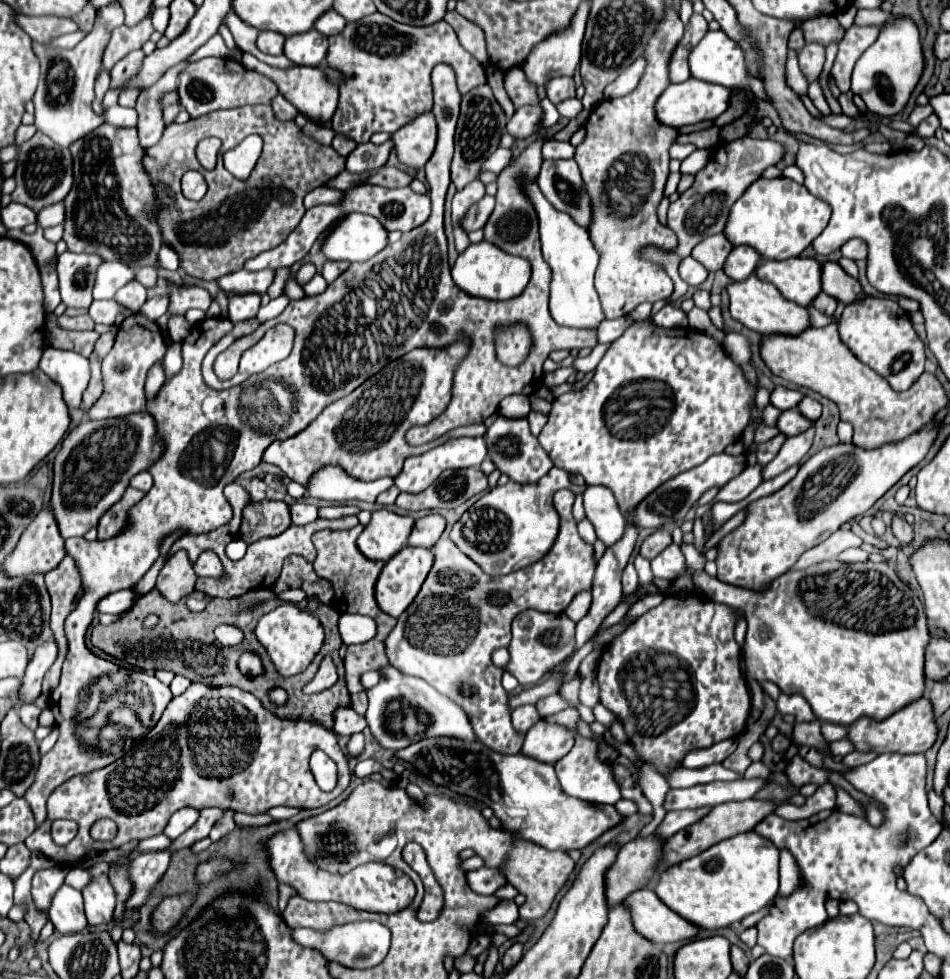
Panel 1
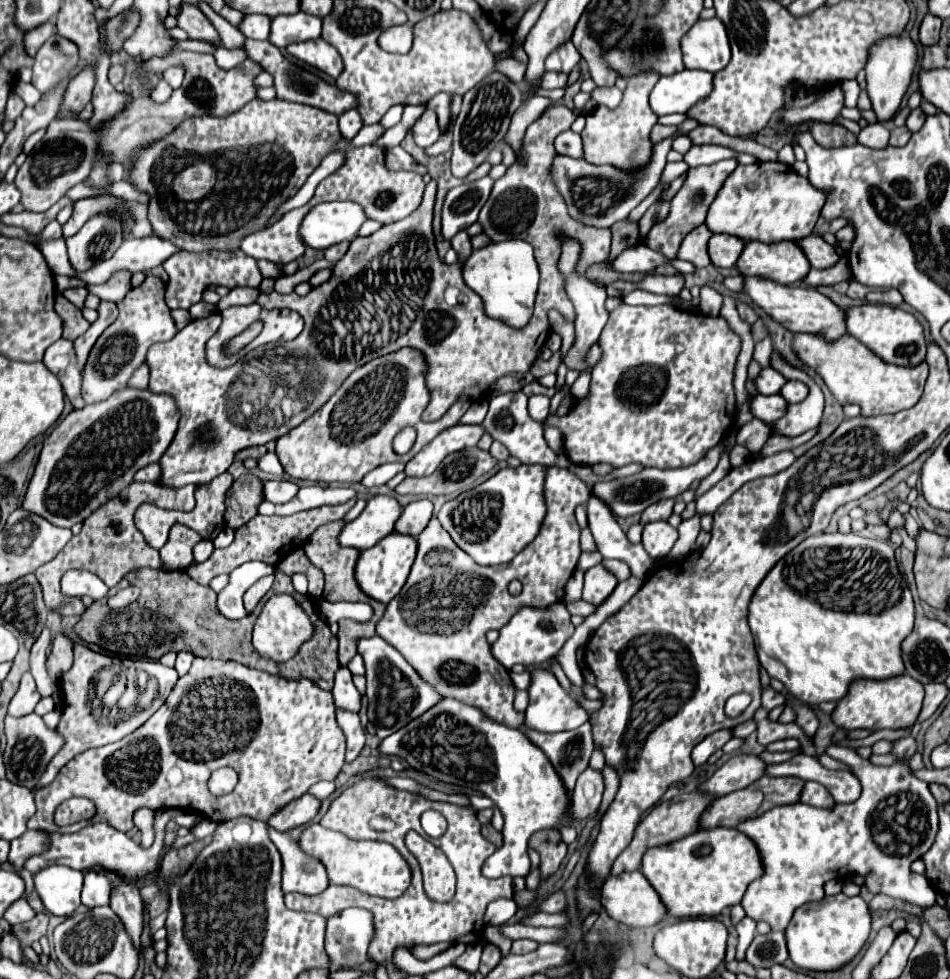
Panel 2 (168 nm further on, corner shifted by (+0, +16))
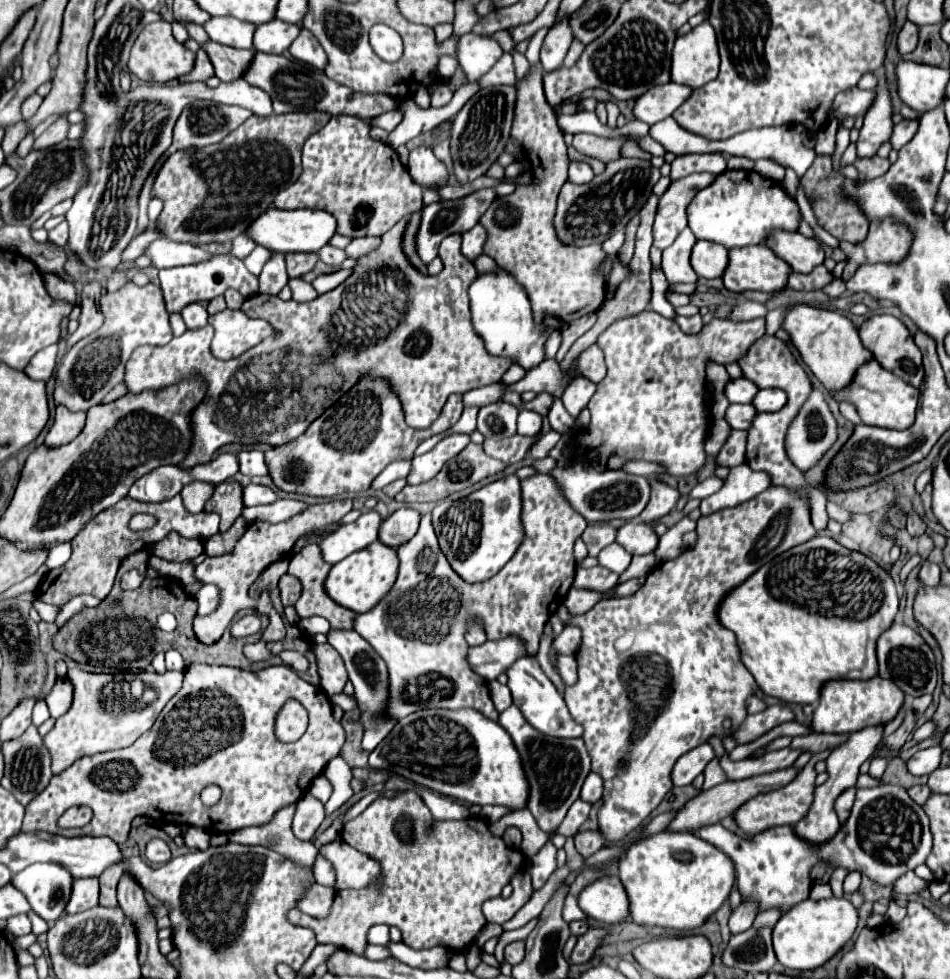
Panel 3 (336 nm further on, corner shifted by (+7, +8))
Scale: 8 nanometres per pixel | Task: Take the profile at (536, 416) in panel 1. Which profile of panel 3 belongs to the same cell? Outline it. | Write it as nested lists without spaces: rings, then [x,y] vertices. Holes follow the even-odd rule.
[[[520,410],[518,416],[518,434],[522,436],[534,436],[538,434],[542,428],[542,416],[536,414],[534,410]]]

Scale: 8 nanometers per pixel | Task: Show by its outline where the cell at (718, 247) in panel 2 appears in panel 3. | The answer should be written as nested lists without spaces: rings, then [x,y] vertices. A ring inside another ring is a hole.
[[[696,242],[692,250],[692,268],[700,278],[720,278],[728,266],[728,250],[720,244]]]

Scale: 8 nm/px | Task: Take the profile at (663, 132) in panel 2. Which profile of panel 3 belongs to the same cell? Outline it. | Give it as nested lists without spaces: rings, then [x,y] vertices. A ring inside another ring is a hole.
[[[628,140],[628,142],[626,142],[626,146],[622,148],[622,157],[634,157],[650,160],[650,158],[652,158],[652,154],[650,154],[650,152],[646,152],[646,150],[642,150],[642,148],[638,146],[638,140]]]

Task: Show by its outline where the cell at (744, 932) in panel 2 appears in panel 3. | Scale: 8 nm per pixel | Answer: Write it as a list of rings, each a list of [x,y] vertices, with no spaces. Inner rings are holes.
[[[740,904],[740,906],[732,912],[728,926],[730,926],[730,932],[732,932],[732,934],[742,934],[742,932],[746,932],[746,930],[752,926],[752,922],[754,922],[752,912],[748,912],[748,908],[744,908],[744,904]]]

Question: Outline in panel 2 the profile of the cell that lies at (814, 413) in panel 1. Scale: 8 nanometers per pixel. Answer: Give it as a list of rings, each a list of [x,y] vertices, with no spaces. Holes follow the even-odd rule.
[[[787,380],[787,384],[779,390],[779,394],[789,402],[789,404],[797,404],[799,400],[803,400],[807,396],[807,388],[801,382],[795,380]]]

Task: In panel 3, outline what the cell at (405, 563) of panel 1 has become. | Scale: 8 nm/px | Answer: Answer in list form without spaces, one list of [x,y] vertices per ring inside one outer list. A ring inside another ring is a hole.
[[[374,542],[364,550],[358,550],[356,554],[350,554],[342,562],[334,564],[328,580],[326,580],[326,592],[336,600],[340,606],[346,606],[354,612],[368,612],[372,610],[394,586],[398,574],[398,554],[394,548]]]

